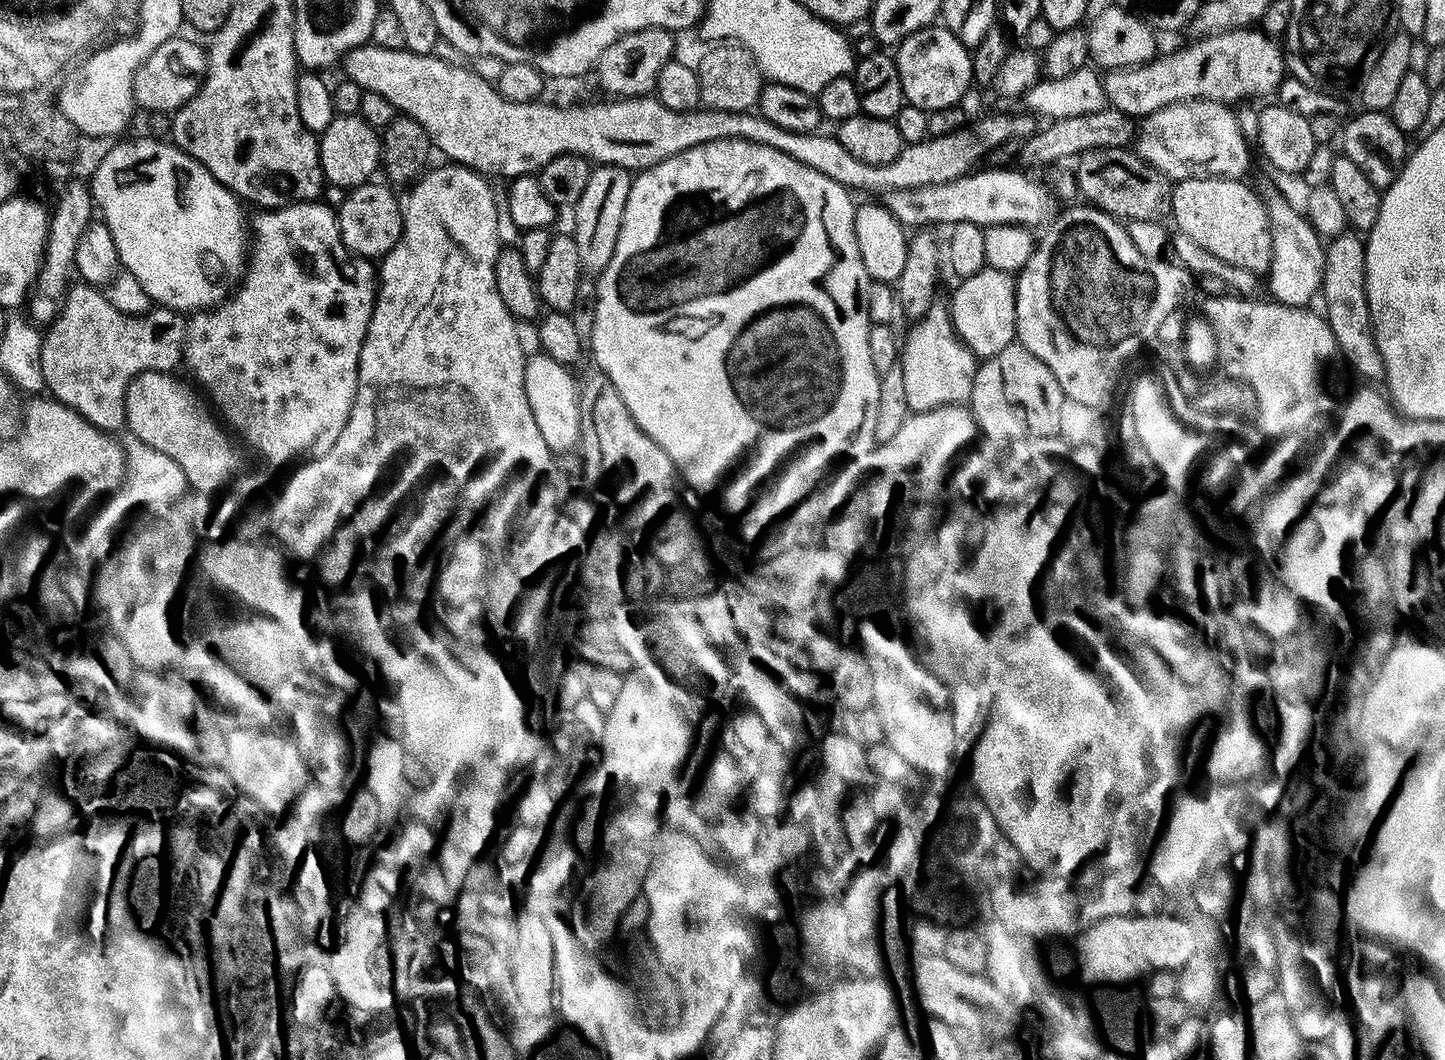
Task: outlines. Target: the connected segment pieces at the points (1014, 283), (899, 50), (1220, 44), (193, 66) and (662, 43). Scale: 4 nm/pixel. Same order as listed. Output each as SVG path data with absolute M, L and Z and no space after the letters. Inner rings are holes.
M985 262L981 268L974 270L974 274L963 277L955 285L951 299L954 305L954 316L958 321L959 327L962 329L964 336L977 349L990 353L998 346L1006 346L1011 340L1017 339L1019 327L1019 281L1015 271L1007 268L996 268L993 264Z
M929 26L910 34L895 49L894 59L898 66L898 78L902 78L905 101L918 106L924 112L957 107L960 99L973 87L970 48L960 42L945 26Z
M1255 27L1201 36L1177 52L1159 55L1130 69L1111 69L1103 75L1108 104L1133 118L1143 118L1183 100L1213 100L1229 106L1275 93L1286 78L1283 47Z
M173 38L167 40L150 58L140 65L132 77L132 99L137 105L149 108L152 112L171 114L182 107L200 89L204 74L208 70L208 57L203 47L199 48L192 40Z
M647 28L619 36L596 61L594 76L616 98L646 96L655 89L658 70L673 59L677 37L666 28Z

